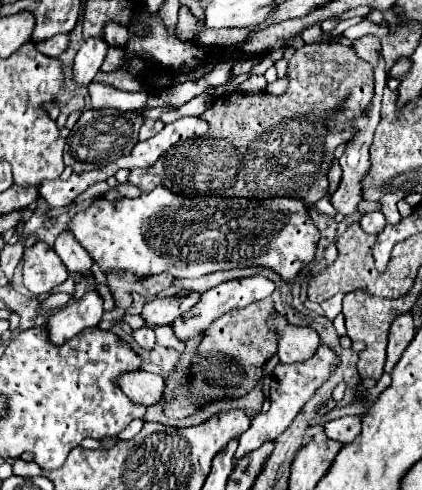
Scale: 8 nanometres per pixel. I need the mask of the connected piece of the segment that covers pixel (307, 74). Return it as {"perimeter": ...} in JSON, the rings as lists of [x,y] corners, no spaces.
{"perimeter":[[[304,45],[296,49],[288,63],[292,71],[292,85],[284,95],[246,95],[236,91],[216,97],[212,109],[202,115],[210,123],[206,135],[174,145],[148,169],[132,169],[128,181],[136,183],[142,193],[164,185],[172,193],[184,197],[300,197],[306,207],[312,207],[312,203],[328,191],[328,169],[334,149],[356,135],[352,121],[362,117],[372,103],[374,69],[364,59],[356,57],[356,51],[346,45]]]}

